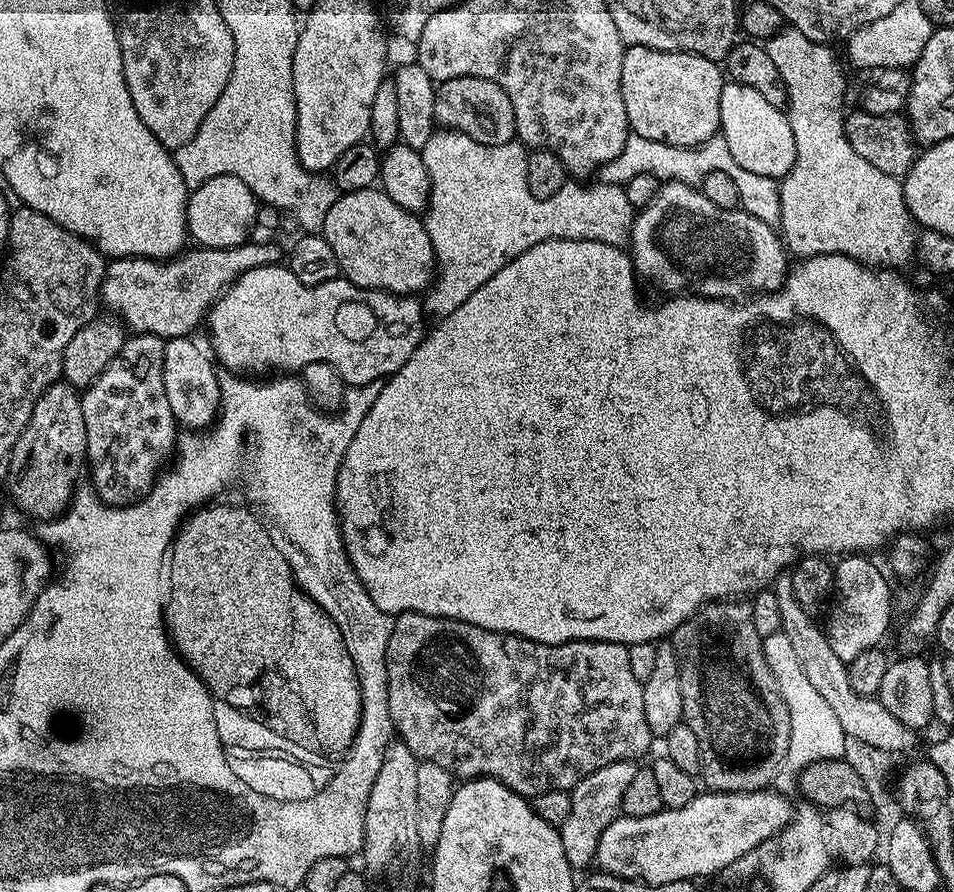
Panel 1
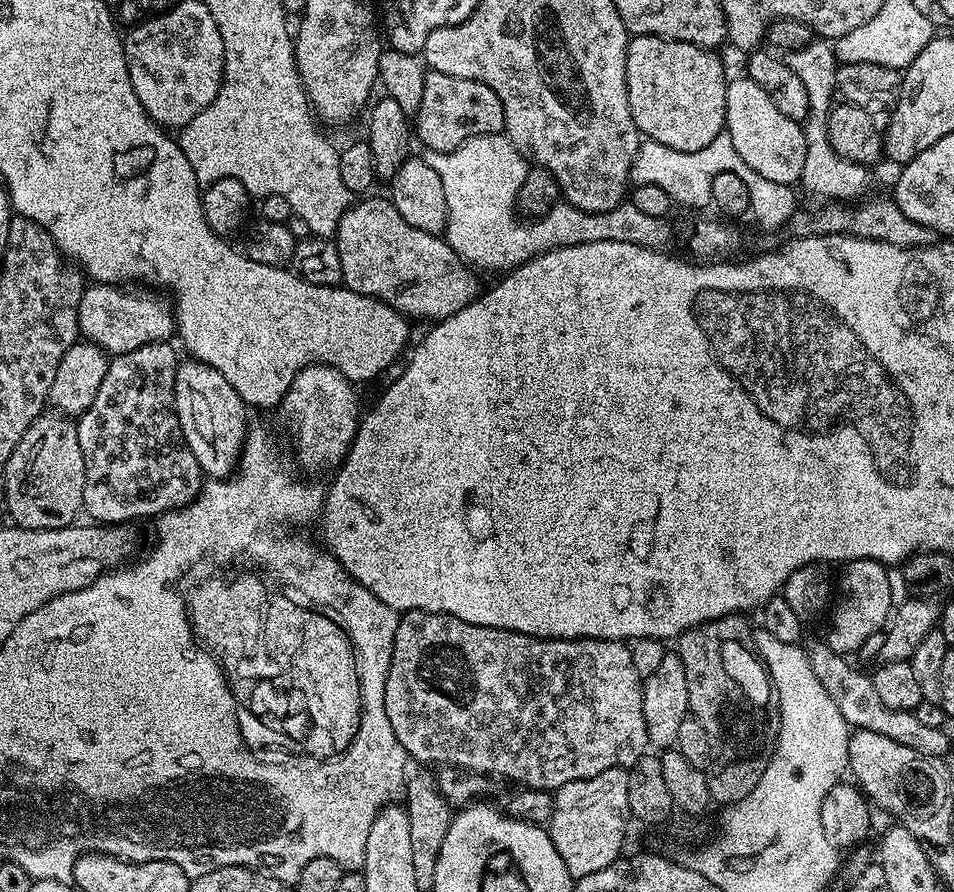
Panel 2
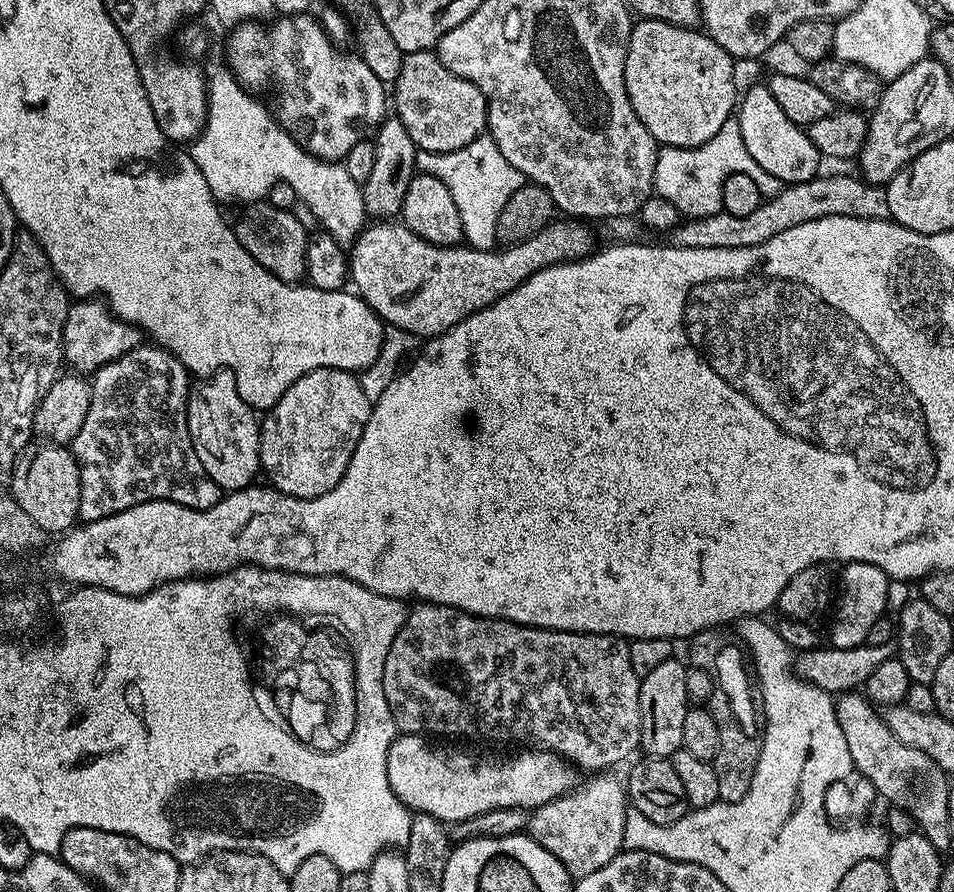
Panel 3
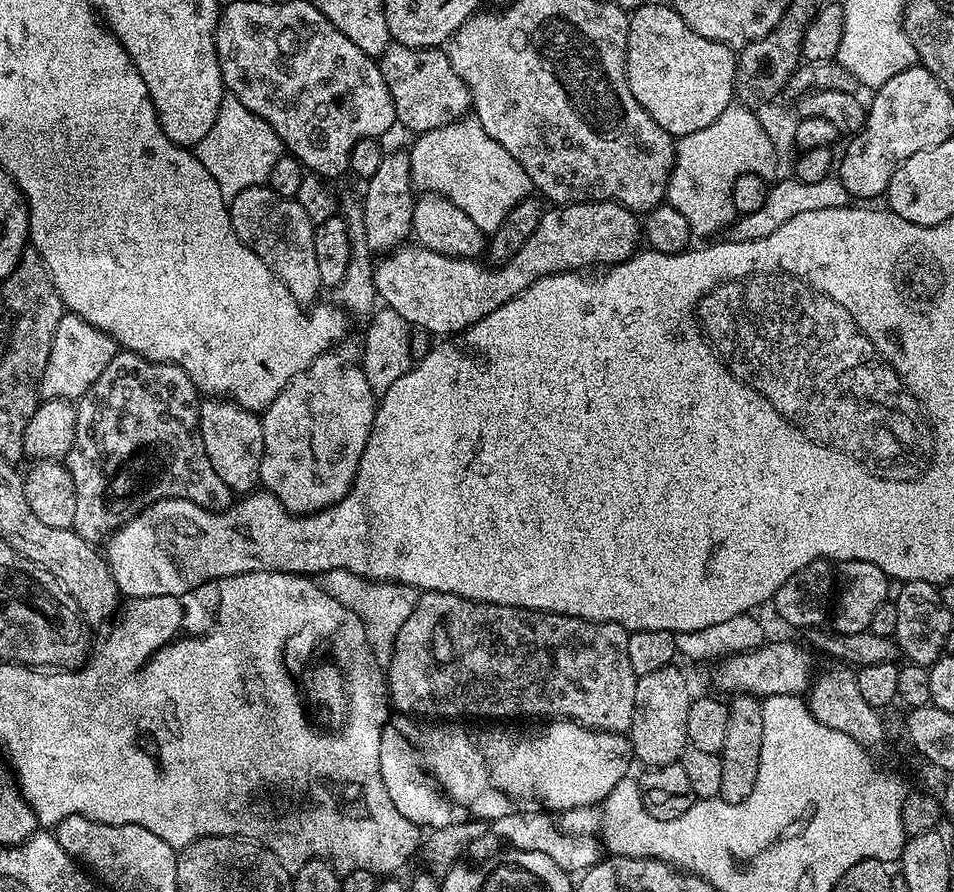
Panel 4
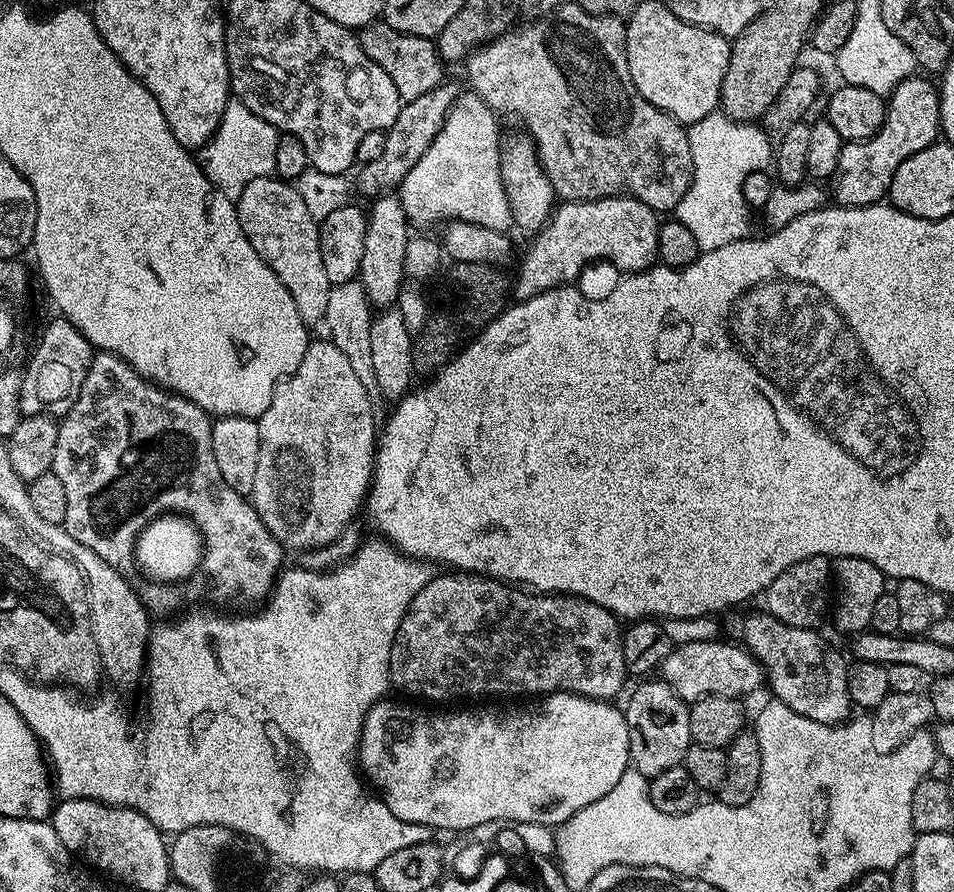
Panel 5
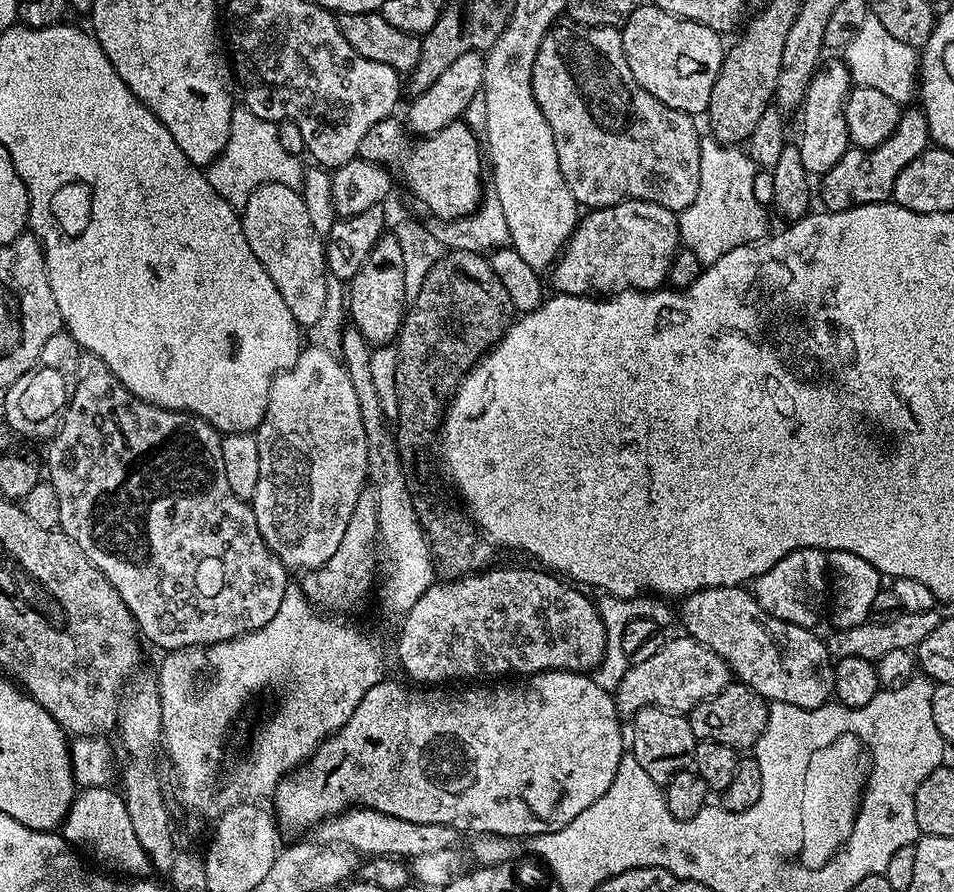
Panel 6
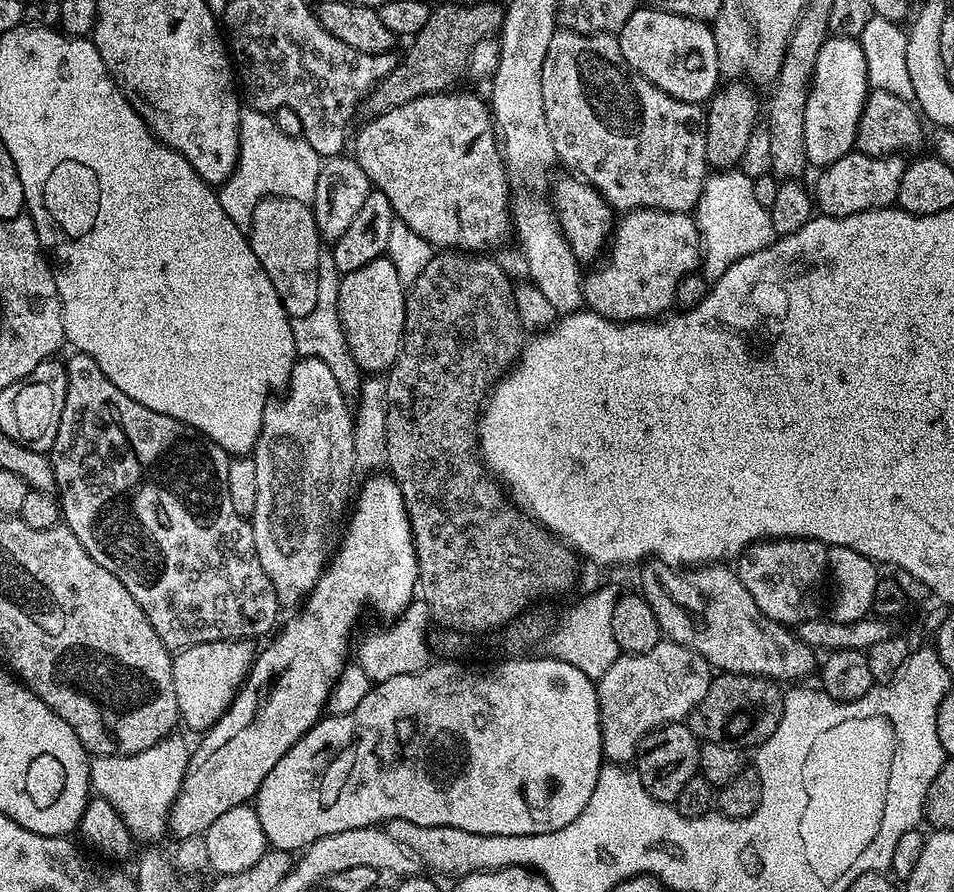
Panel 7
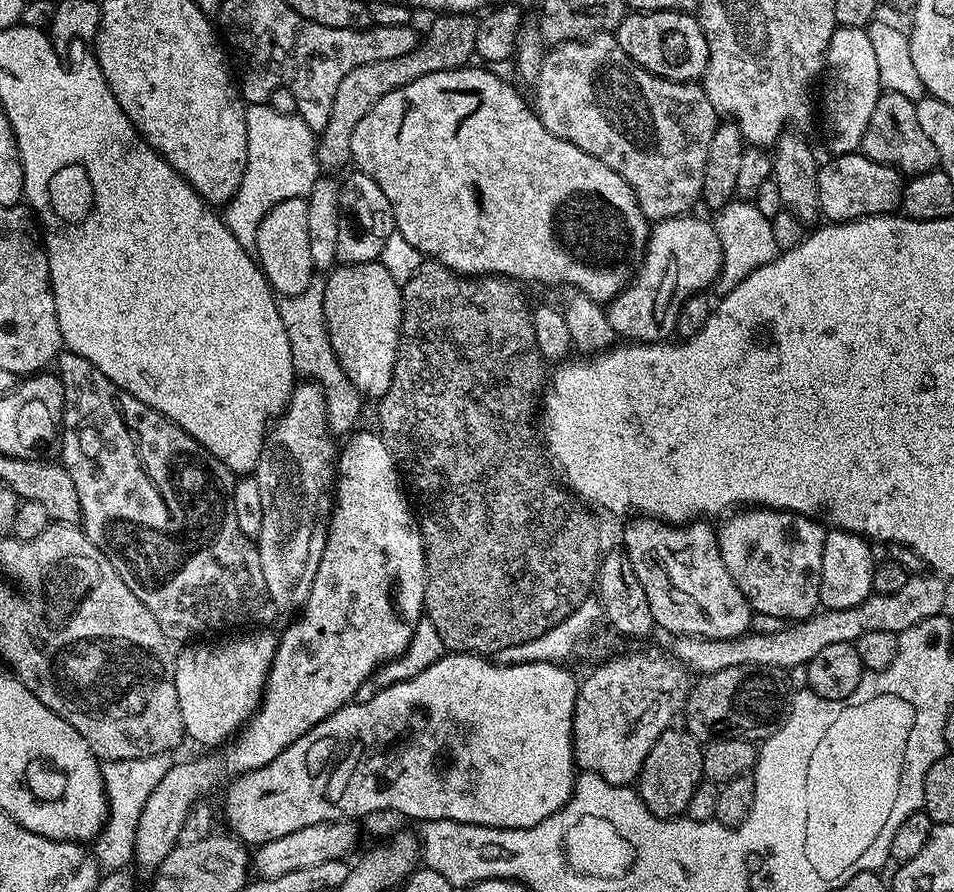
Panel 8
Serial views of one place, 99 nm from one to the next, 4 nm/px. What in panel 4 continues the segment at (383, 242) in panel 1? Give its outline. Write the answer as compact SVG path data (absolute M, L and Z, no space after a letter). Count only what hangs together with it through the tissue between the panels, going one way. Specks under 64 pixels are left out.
M591 200L588 204L566 204L563 206L549 207L549 212L546 211L541 215L538 226L530 234L530 238L526 238L526 242L522 246L522 250L518 250L518 254L514 254L514 258L510 258L504 264L497 264L489 266L487 263L480 264L479 259L463 260L462 258L454 258L446 254L434 254L434 250L429 248L422 248L415 242L405 243L399 248L393 248L391 252L381 255L375 261L372 269L374 276L374 286L376 287L376 295L381 301L395 313L400 314L404 319L404 323L412 328L421 328L427 332L431 332L433 337L448 338L453 334L459 334L465 328L469 328L471 324L476 324L482 318L486 318L486 314L494 314L494 310L498 310L498 306L506 306L506 302L510 302L514 298L518 298L518 294L522 294L534 282L538 282L547 276L556 276L559 272L576 272L577 270L584 270L587 264L604 264L600 266L611 266L614 264L621 264L624 260L629 260L630 257L635 256L642 244L642 224L638 219L637 213L633 212L631 208L627 208L625 204L618 204L615 200Z

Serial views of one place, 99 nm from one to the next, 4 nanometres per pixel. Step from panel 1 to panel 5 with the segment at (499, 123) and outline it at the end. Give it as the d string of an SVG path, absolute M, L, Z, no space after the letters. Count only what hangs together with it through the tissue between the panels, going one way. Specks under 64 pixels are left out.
M373 22L359 29L358 39L366 58L370 58L375 64L382 66L386 74L390 74L390 82L394 82L401 101L422 98L422 94L430 94L430 90L445 83L445 61L441 60L440 51L429 37L402 34L389 24Z

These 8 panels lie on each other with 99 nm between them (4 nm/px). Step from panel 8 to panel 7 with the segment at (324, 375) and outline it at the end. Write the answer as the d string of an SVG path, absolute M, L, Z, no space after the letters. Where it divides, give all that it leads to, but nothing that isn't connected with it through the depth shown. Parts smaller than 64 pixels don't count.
M321 251L318 258L318 298L314 310L310 310L310 314L292 320L292 333L297 357L309 356L326 362L326 367L332 371L338 382L338 390L342 390L344 397L352 402L360 395L362 373L358 362L354 362L354 354L350 354L350 346L346 342L346 334L338 318L338 286L341 275L331 251Z

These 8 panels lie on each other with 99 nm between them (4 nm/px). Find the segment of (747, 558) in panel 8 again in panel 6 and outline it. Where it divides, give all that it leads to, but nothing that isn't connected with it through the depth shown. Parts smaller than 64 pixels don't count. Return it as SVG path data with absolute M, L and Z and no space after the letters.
M803 548L794 550L782 558L782 562L774 562L766 574L762 574L754 581L754 595L757 602L774 618L778 618L787 624L797 624L803 628L815 629L820 615L825 615L826 605L830 600L830 577L828 574L828 557L819 548Z

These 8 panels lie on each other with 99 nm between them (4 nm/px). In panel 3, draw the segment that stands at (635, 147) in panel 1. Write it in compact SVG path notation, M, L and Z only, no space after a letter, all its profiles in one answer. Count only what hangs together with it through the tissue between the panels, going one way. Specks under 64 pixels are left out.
M735 118L727 120L706 142L697 148L665 148L661 147L656 153L656 169L654 170L654 182L656 183L655 195L667 198L678 206L681 217L689 220L706 218L710 214L718 214L724 211L722 206L722 182L730 178L730 174L750 174L754 182L761 186L770 186L777 183L774 174L768 174L764 164L754 162L750 158L750 150L746 150L746 142L742 142L742 130Z

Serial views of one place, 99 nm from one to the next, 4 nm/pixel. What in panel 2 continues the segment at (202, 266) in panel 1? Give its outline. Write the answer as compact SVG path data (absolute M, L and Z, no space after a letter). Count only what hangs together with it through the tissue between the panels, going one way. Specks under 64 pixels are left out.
M89 283L82 294L82 302L78 306L78 326L80 336L96 344L109 357L115 358L126 354L130 350L138 350L147 344L162 344L173 339L176 331L176 313L171 299L163 300L160 296L151 296L151 291L136 290L140 292L128 292L127 287L119 284Z

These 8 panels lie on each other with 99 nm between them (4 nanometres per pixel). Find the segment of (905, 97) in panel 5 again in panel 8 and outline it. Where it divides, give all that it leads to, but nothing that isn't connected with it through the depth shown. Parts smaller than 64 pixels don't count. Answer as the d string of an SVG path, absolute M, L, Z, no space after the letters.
M859 151L848 152L821 163L818 167L818 202L823 219L828 222L860 220L863 216L887 216L900 208L905 177L885 164L874 162Z

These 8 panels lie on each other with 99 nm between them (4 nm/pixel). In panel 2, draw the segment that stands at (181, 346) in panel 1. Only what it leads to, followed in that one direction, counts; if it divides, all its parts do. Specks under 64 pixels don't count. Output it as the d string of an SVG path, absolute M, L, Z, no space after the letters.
M184 358L176 366L174 406L182 434L194 458L198 458L198 466L204 471L205 477L223 480L233 475L240 463L240 454L244 450L244 440L248 437L250 427L250 412L238 390L234 390L224 375L208 364Z

